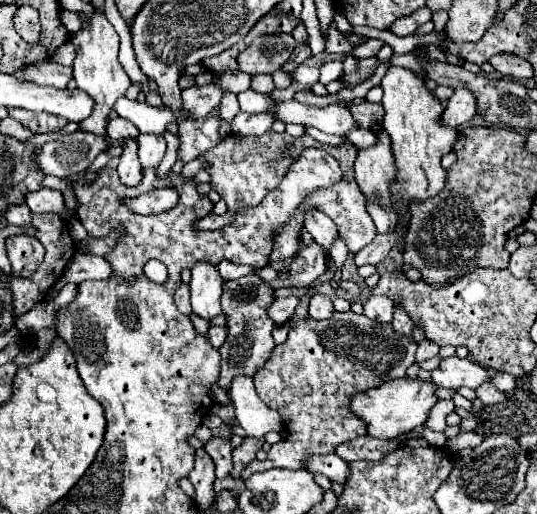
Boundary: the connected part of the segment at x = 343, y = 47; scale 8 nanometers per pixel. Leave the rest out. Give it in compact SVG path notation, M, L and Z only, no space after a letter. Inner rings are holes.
M334 21L330 23L328 31L326 31L326 53L348 53L350 49L358 47L359 43L352 44L334 25Z

